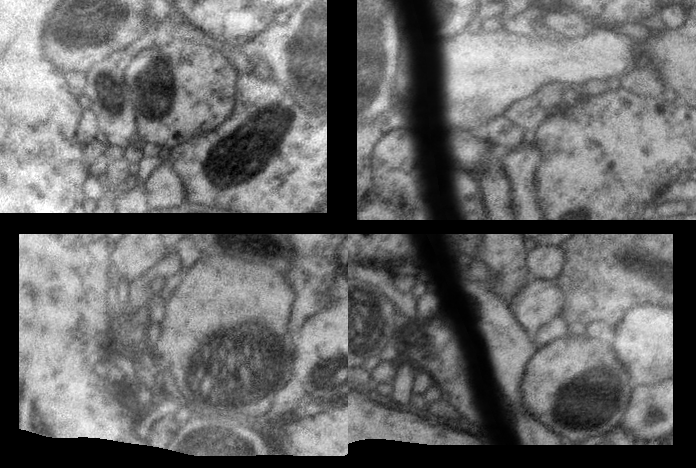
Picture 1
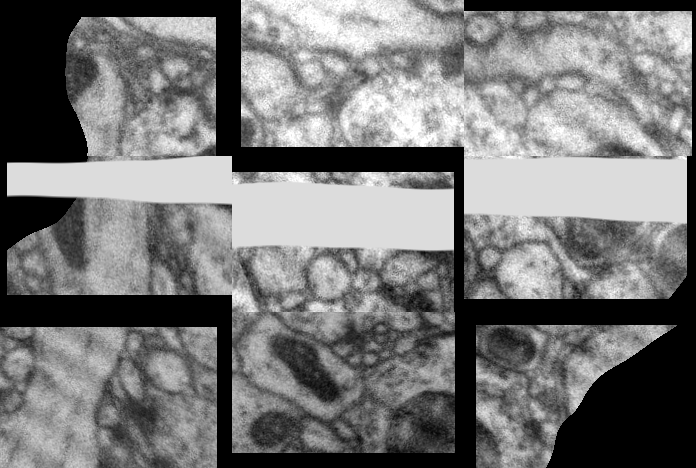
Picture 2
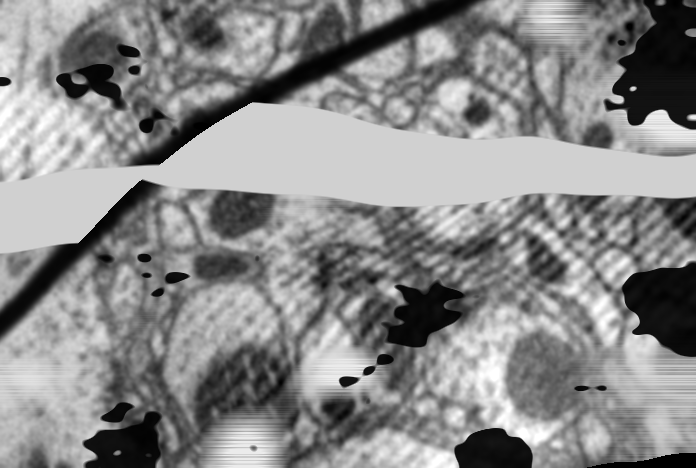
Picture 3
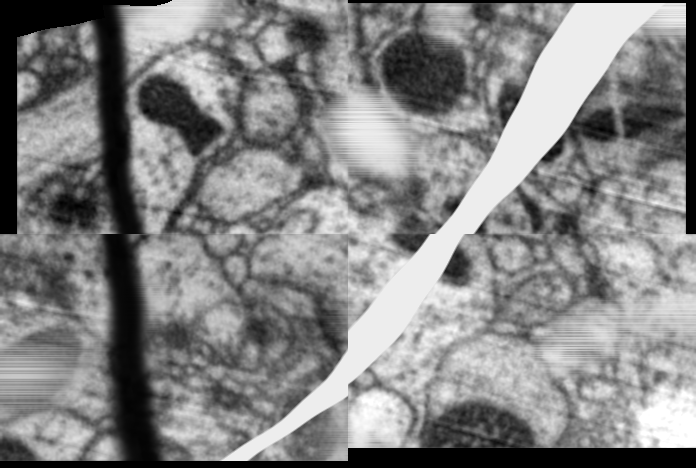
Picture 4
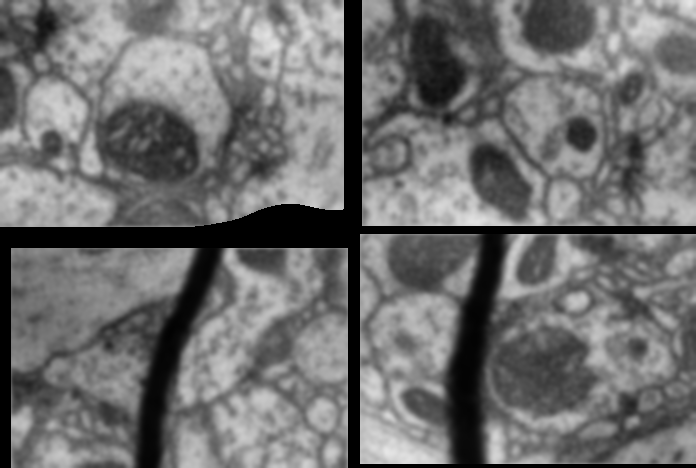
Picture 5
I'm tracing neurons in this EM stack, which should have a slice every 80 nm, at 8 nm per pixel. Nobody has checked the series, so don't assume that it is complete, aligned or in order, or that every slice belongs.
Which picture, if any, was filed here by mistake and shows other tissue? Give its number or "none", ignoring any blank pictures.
none

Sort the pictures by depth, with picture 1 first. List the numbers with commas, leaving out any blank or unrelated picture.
1, 3, 5, 4, 2

